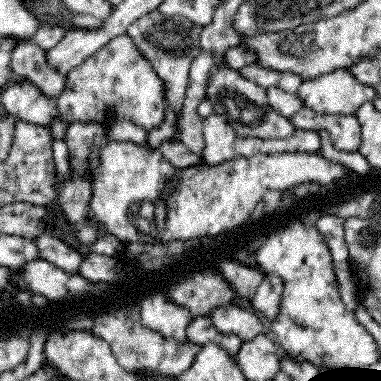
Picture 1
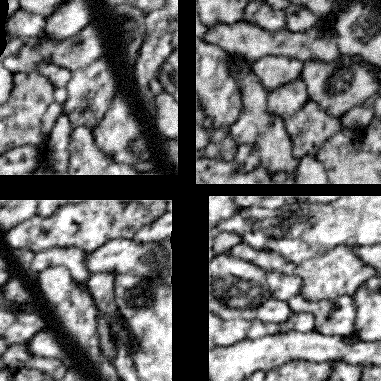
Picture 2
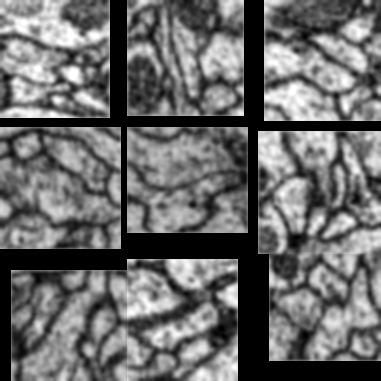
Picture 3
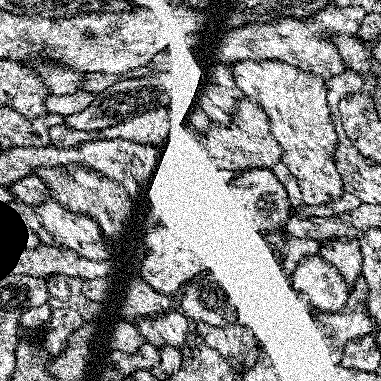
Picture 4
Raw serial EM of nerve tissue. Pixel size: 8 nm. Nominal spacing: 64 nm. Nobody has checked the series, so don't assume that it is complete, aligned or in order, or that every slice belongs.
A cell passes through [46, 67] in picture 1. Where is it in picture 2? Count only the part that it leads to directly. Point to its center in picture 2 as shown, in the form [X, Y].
[21, 24]

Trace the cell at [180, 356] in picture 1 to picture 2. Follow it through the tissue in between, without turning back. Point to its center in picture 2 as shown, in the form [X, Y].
[349, 169]

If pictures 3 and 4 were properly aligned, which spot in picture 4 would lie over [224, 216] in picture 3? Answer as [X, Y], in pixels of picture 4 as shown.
[168, 251]

